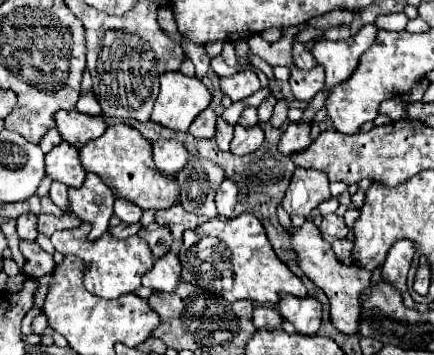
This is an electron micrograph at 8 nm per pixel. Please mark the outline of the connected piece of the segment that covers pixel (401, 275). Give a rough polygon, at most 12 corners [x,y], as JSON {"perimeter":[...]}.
{"perimeter":[[395,242],[383,262],[383,280],[403,296],[415,256],[411,242]]}

